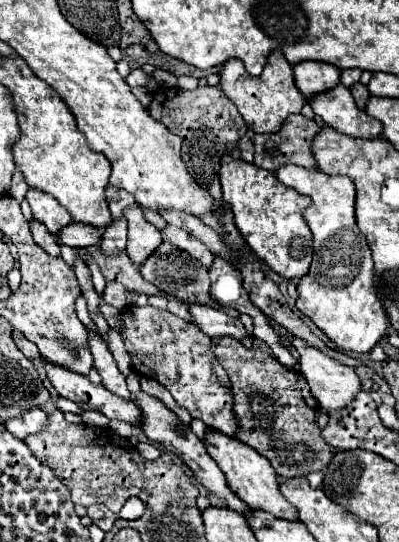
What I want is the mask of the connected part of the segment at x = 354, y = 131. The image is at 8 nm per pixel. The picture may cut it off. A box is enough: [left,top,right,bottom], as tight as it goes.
[309,83,383,139]

